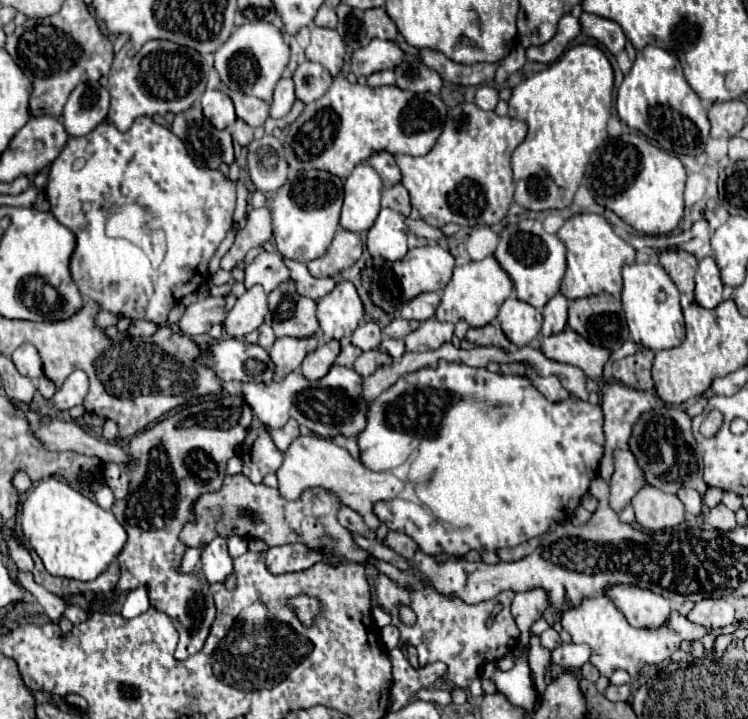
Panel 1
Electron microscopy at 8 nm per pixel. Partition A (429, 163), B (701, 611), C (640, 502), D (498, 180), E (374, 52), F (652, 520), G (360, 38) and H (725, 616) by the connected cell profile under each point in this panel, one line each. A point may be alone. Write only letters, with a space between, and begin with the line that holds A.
A D
B H
C F
E
G

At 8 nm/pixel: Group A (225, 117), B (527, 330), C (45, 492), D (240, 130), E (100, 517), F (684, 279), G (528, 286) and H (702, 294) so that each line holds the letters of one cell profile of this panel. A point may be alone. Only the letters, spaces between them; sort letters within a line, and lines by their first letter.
A
B
C E
D
F
G
H

